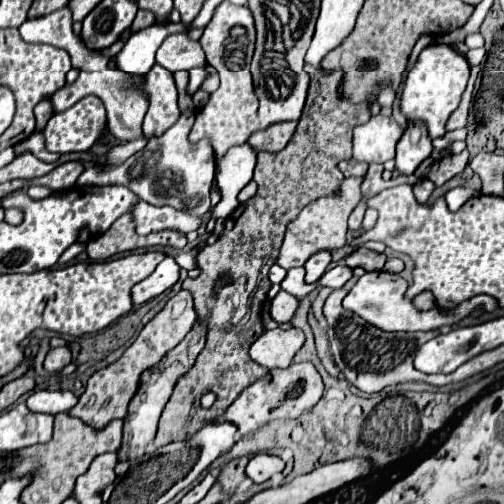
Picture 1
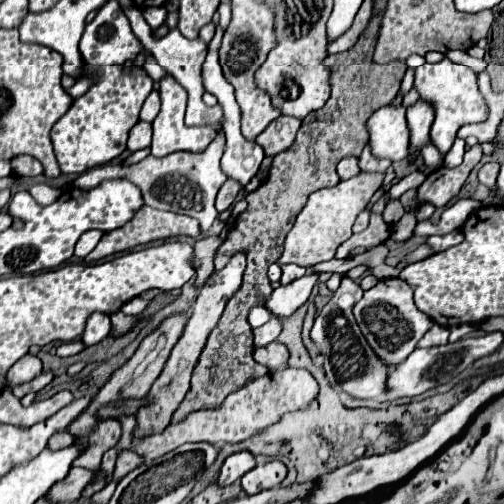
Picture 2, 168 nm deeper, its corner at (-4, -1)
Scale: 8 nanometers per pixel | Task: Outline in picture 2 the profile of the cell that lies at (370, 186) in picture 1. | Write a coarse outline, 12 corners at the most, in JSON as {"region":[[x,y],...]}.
{"region":[[365,146],[359,156],[363,172],[381,172],[391,166],[387,158],[375,158]]}

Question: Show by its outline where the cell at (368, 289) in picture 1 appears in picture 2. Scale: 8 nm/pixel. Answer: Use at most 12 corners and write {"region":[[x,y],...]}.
{"region":[[401,278],[353,306],[385,364],[403,362],[433,326]]}

